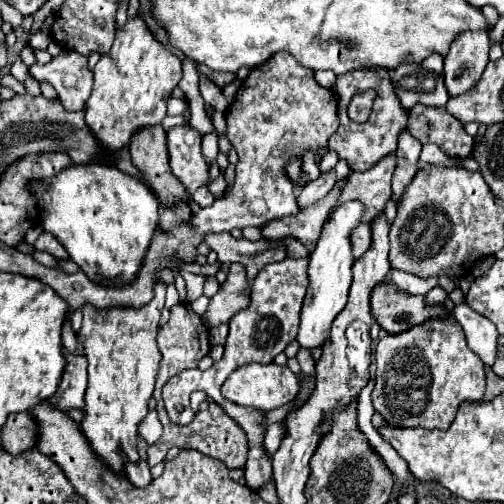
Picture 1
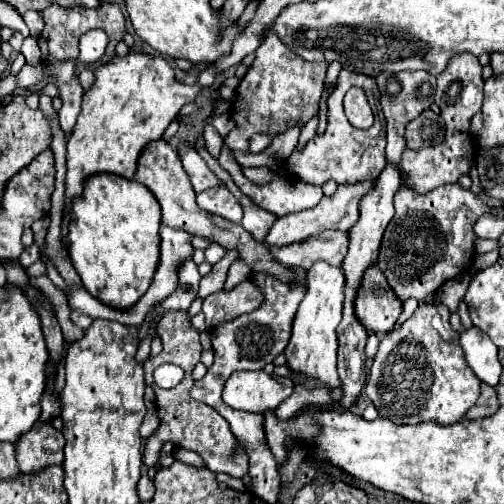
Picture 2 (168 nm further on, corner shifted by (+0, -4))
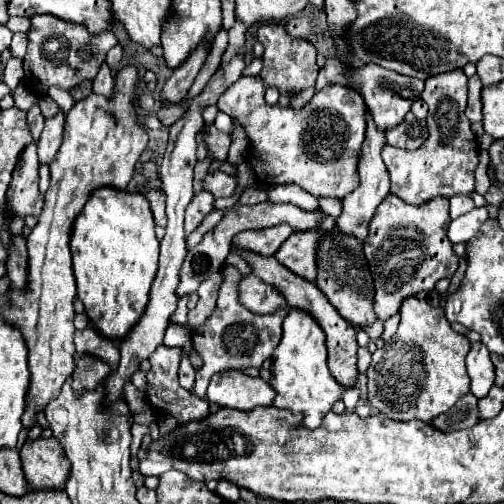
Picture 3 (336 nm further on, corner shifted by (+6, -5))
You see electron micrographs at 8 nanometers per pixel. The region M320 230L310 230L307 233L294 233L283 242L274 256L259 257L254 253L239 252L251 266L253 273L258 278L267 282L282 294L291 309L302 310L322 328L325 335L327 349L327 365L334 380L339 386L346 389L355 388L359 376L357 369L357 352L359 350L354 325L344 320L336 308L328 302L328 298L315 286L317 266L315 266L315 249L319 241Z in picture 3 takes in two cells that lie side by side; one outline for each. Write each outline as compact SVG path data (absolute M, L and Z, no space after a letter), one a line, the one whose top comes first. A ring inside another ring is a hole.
M320 230L307 233L294 233L283 242L274 256L276 260L306 281L315 282L317 266L315 266L315 249L319 241Z
M239 252L239 254L249 263L255 276L264 280L267 284L275 286L284 295L291 309L302 310L302 313L311 316L317 322L325 335L327 365L332 373L332 377L334 380L337 380L339 386L346 389L355 388L356 379L359 376L357 369L359 346L358 342L356 342L357 330L354 325L344 320L338 314L336 308L328 302L328 298L324 296L324 293L315 286L315 282L309 282L305 278L300 278L294 272L288 270L288 268L282 266L275 256L259 257L257 254L245 252Z

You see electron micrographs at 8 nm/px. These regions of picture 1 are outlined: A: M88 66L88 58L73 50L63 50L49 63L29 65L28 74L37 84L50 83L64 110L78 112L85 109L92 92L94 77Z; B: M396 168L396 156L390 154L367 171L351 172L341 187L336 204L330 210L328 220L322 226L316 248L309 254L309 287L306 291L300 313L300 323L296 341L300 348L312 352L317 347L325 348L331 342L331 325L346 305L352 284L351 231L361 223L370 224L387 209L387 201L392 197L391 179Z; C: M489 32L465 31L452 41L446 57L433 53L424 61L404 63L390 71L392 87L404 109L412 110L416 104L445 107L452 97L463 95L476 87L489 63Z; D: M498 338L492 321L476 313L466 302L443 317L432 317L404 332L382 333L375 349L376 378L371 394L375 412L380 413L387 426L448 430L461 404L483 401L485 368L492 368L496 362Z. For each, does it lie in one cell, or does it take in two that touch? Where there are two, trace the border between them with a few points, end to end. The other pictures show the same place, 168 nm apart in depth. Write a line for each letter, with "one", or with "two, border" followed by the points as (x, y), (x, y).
A: one
B: two, border (330, 215), (344, 202), (355, 199), (363, 207), (361, 221)
C: two, border (443, 58), (443, 85), (451, 97)
D: two, border (453, 312), (452, 316), (461, 328), (467, 346), (485, 367)

